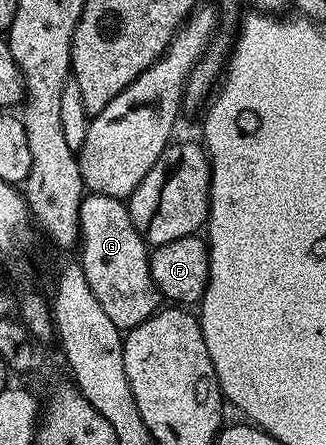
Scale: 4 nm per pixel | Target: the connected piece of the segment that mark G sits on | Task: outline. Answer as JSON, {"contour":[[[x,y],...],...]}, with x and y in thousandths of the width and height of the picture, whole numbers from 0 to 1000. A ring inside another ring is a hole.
{"contour":[[[307,434],[258,440],[242,467],[239,560],[239,593],[255,598],[298,681],[310,681],[322,708],[347,717],[365,742],[420,735],[488,701],[494,661],[463,625],[457,553],[408,510],[387,458],[368,445]]]}

